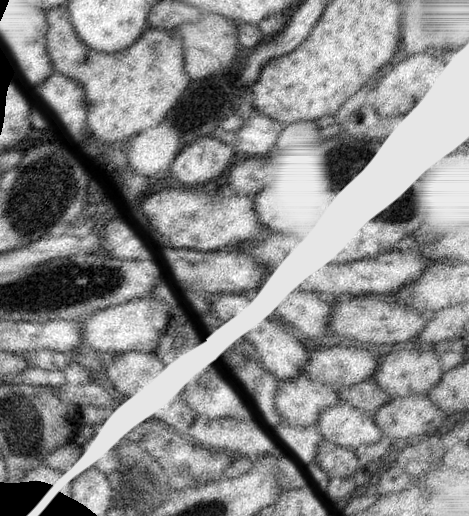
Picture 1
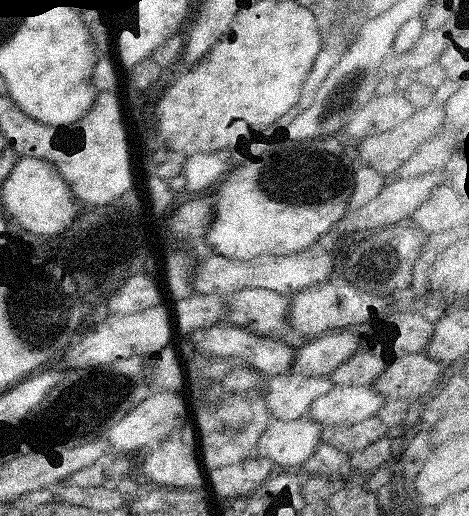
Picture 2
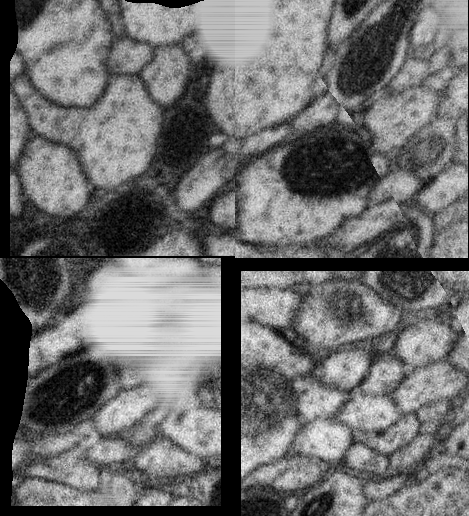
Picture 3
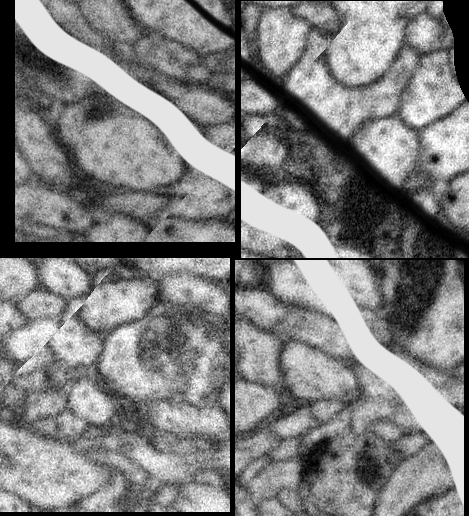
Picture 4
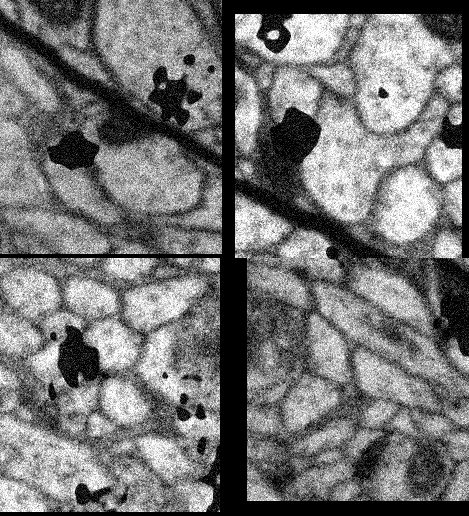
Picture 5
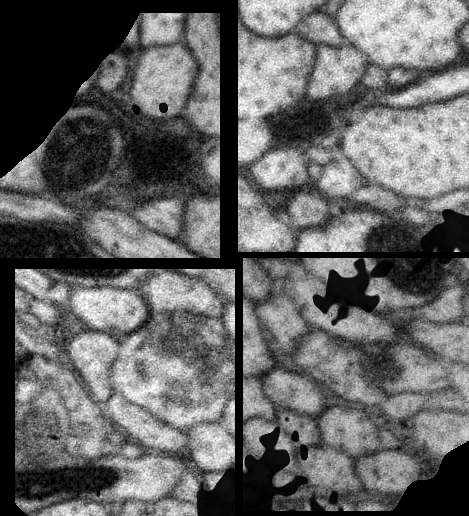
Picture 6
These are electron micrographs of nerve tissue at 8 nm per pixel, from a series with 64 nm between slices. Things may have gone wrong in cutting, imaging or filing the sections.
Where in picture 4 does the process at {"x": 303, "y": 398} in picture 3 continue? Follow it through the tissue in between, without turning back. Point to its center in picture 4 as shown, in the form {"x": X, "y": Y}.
{"x": 67, "y": 339}

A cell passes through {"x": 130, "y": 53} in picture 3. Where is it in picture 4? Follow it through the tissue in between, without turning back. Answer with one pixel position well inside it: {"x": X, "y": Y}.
{"x": 321, "y": 15}

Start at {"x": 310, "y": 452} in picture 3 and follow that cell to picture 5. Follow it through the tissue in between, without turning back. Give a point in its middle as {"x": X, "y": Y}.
{"x": 124, "y": 404}

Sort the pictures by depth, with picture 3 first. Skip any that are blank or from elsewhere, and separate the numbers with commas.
3, 2, 6, 1, 5, 4

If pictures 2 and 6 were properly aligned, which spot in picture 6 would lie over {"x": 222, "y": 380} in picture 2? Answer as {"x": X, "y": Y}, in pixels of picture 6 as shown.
{"x": 205, "y": 348}

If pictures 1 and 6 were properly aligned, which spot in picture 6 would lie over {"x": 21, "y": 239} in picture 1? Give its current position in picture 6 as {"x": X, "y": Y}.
{"x": 42, "y": 194}

